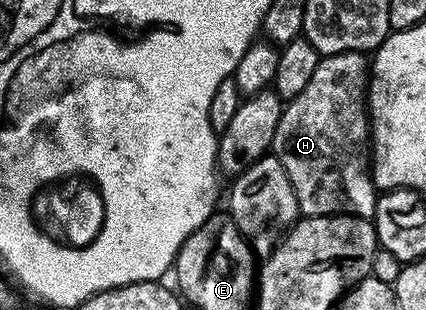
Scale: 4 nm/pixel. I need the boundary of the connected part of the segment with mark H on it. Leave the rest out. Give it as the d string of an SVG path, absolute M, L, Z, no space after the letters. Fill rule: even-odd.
M343 52L333 56L321 56L318 70L310 74L306 90L284 105L282 118L278 118L278 130L274 130L271 155L282 162L290 186L294 186L294 198L300 207L300 216L360 216L372 220L376 214L378 189L372 181L372 153L370 151L370 121L366 89L370 79L370 60L362 52Z

